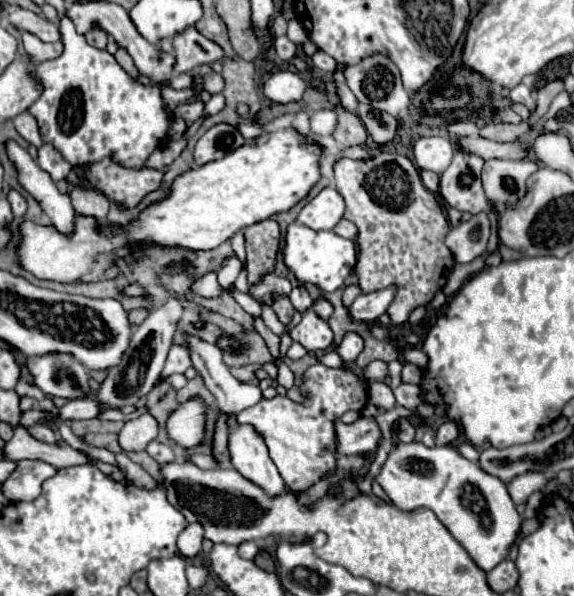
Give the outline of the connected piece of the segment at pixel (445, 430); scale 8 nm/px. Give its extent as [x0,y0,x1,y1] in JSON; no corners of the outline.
[436,419,460,445]

